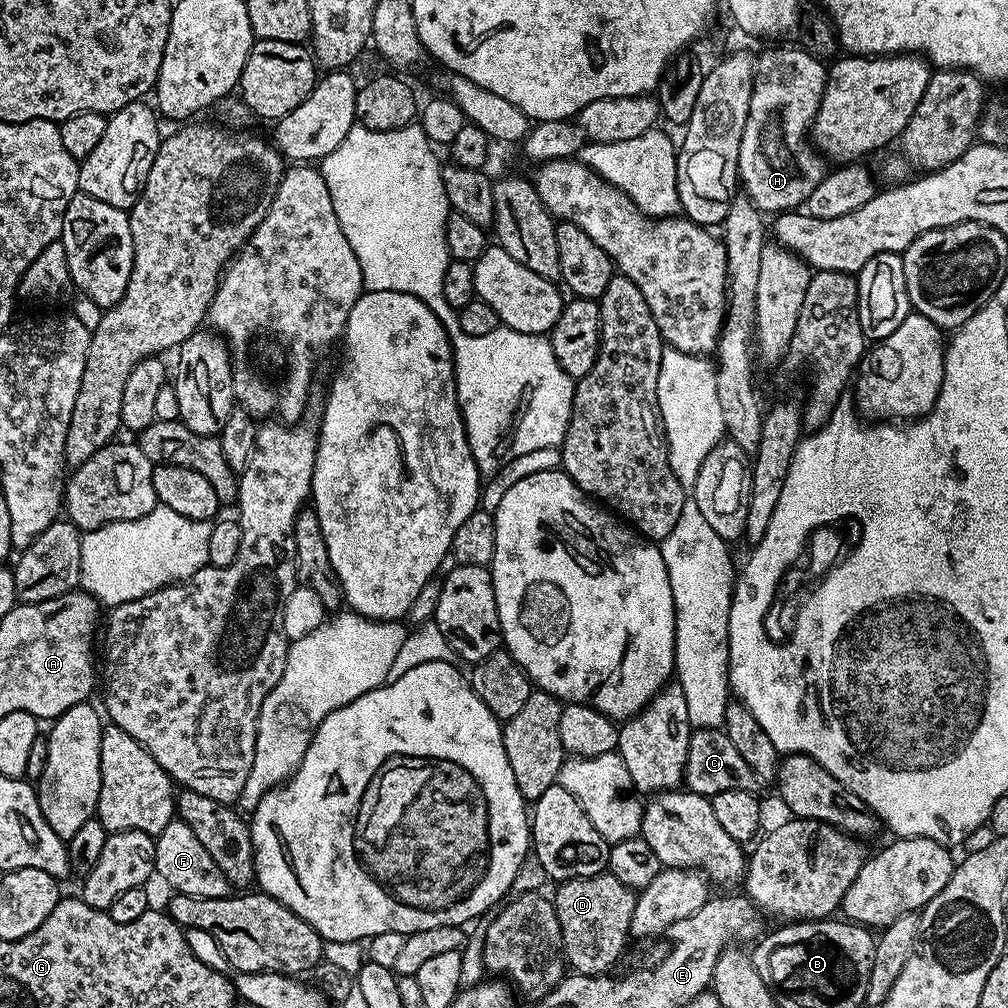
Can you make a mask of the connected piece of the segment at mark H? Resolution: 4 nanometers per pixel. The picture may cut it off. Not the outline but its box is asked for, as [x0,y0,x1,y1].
[737,48,826,214]

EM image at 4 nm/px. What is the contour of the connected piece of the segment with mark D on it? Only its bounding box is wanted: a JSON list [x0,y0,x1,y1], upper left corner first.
[554,870,637,976]

